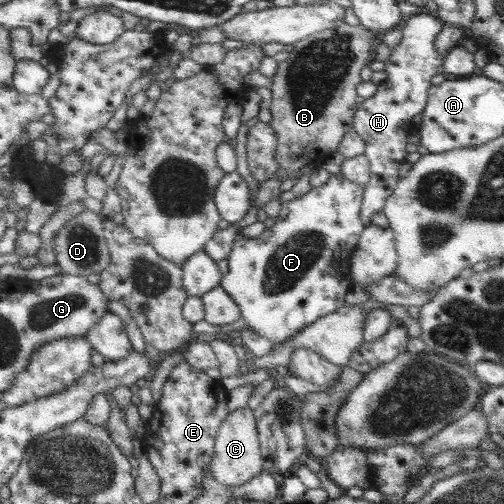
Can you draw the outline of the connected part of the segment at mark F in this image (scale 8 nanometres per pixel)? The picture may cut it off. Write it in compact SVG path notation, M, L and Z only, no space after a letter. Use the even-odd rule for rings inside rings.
M340 172L329 175L326 182L311 187L306 194L282 201L274 225L267 226L257 238L238 237L227 255L228 271L220 280L220 287L237 305L240 316L255 334L273 344L298 333L304 326L343 305L343 296L353 285L348 264L355 243L364 229L359 218L362 188Z

